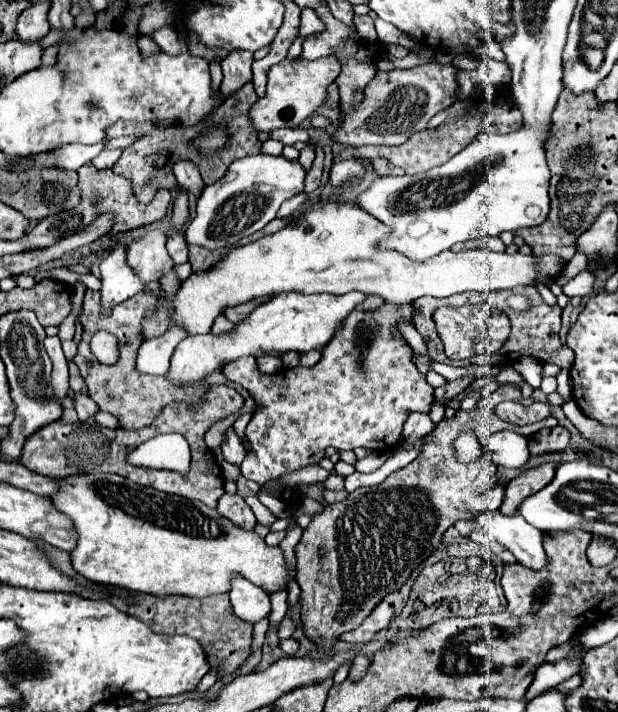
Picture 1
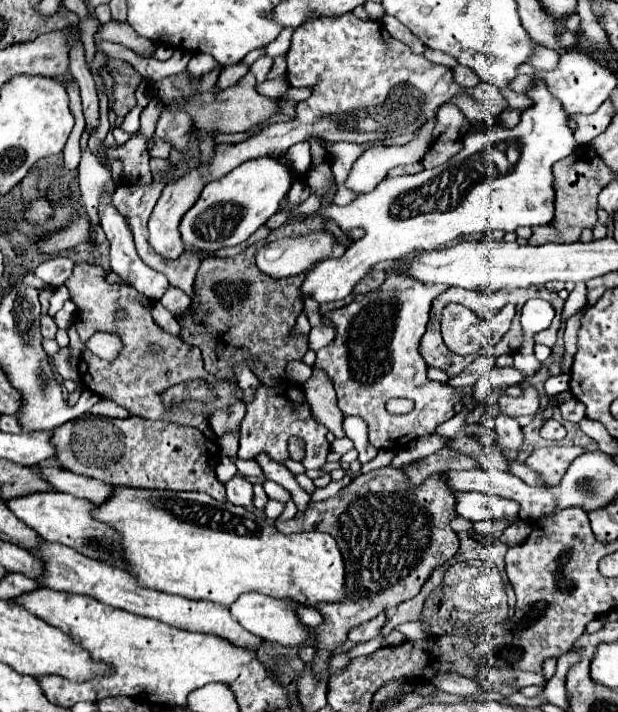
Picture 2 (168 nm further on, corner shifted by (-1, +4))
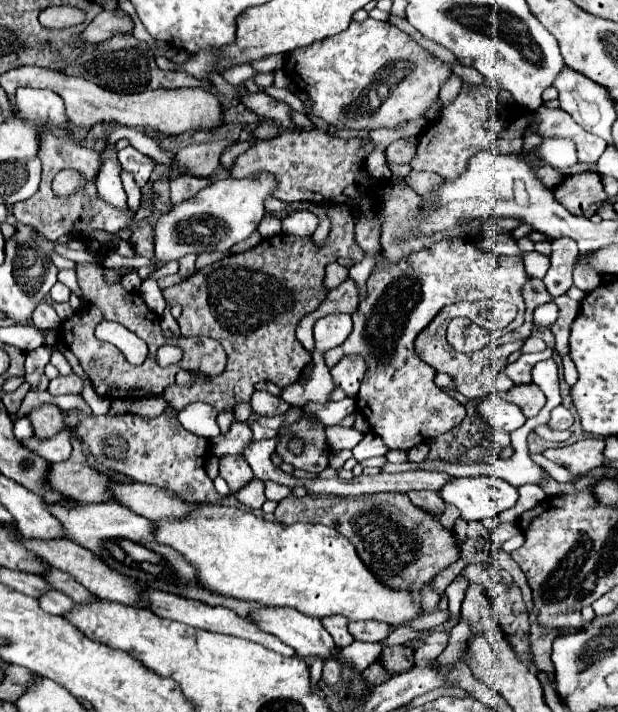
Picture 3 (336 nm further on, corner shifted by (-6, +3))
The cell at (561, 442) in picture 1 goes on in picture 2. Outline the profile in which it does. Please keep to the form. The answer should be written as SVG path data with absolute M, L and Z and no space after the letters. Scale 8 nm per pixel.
M548 419L548 421L542 425L540 435L542 435L544 439L548 439L548 441L560 441L560 439L566 437L566 429L564 429L558 421Z

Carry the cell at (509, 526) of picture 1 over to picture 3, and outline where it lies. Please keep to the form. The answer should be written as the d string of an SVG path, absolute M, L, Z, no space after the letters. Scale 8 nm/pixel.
M497 476L451 478L441 486L441 498L459 508L463 520L485 520L515 506L517 488Z

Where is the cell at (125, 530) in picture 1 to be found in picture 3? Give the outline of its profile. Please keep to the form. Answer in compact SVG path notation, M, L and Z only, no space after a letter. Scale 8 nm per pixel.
M199 504L199 508L185 520L159 522L157 542L179 550L193 566L197 566L197 578L199 582L205 582L207 590L215 590L217 594L227 594L231 598L249 598L267 606L289 606L315 618L341 614L349 620L377 620L389 626L409 624L423 612L421 602L413 600L409 590L393 590L383 584L363 564L355 546L351 546L343 534L329 526L299 522L285 528L279 522L263 520L251 510L237 506Z

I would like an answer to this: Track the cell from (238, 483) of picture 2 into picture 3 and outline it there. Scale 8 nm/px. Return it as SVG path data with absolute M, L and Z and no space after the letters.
M223 456L219 460L219 476L229 484L231 492L239 490L239 486L245 486L251 482L251 466L243 456Z

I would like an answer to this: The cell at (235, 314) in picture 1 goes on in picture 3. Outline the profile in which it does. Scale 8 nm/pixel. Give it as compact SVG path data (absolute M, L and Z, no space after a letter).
M345 204L331 206L329 220L331 234L323 248L317 248L311 238L277 234L265 238L247 252L205 266L195 276L163 290L169 308L175 304L181 304L183 308L183 314L177 320L181 336L215 338L227 352L223 374L195 374L195 382L187 386L173 384L165 390L163 398L171 402L175 410L181 410L189 402L203 400L221 412L233 408L237 402L249 400L255 382L271 381L283 388L299 380L303 366L311 362L311 354L301 348L301 342L295 338L295 328L299 320L313 312L325 298L325 266L339 257L349 258L355 264L364 258L364 253L355 244L351 210Z

